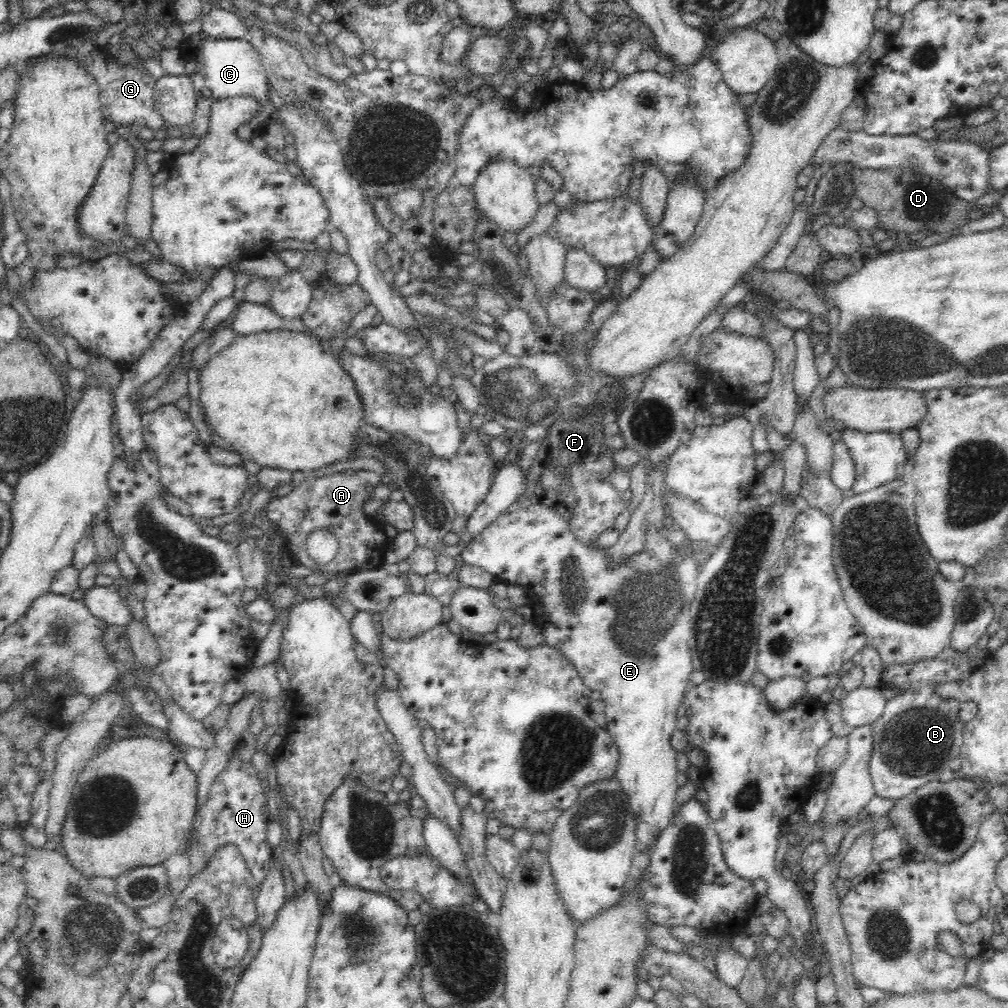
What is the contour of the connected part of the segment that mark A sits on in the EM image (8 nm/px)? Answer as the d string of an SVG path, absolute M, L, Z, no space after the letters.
M346 470L313 479L307 476L290 494L271 499L264 507L263 515L285 532L288 537L287 551L302 566L313 570L318 567L307 554L306 540L310 530L327 528L334 532L340 541L340 550L336 558L327 564L330 573L340 570L374 570L383 567L382 560L391 540L384 536L381 522L371 517L365 518L362 506L369 500L372 490L382 484L381 478L366 470Z

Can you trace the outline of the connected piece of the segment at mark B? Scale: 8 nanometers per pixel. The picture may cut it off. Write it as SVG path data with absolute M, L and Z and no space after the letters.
M946 647L933 659L920 659L907 665L894 665L881 674L881 682L904 692L887 700L882 714L871 723L872 759L869 771L878 797L896 801L918 786L938 779L950 760L959 757L964 740L964 723L958 719L960 702L942 698L935 691L940 683L965 681L974 671L968 653Z

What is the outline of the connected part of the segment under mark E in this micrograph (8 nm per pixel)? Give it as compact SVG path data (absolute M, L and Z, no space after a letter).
M521 494L516 498L513 504L510 504L499 516L498 519L487 526L482 533L474 539L468 546L461 552L461 556L464 563L471 564L472 566L479 566L486 570L494 577L498 577L508 583L519 584L526 589L526 594L529 598L529 603L536 607L541 608L538 613L535 613L531 618L536 626L541 628L541 632L544 635L544 644L552 646L560 651L572 665L576 667L578 675L582 677L582 682L585 686L594 692L594 696L600 698L605 704L605 719L607 720L607 731L612 736L614 745L619 749L619 759L617 760L618 766L615 777L621 784L621 787L626 791L629 796L629 803L631 809L634 811L636 819L636 844L635 852L640 850L648 850L650 846L654 847L658 838L658 835L670 824L671 818L675 815L674 799L676 798L676 790L678 790L678 784L676 783L676 759L677 751L671 745L672 733L676 730L676 712L678 706L683 702L685 692L690 688L689 682L690 674L694 670L693 662L691 659L691 650L689 647L690 630L687 629L690 622L689 619L689 607L692 605L692 601L695 597L697 589L696 579L699 573L700 564L694 558L694 552L683 547L683 544L675 547L677 556L672 562L664 562L659 565L656 559L650 556L645 550L639 553L633 554L622 564L613 564L609 560L608 550L598 548L590 543L584 543L580 539L576 538L576 535L569 529L569 522L566 521L558 512L555 512L552 508L542 506L539 504L529 503L525 494Z

